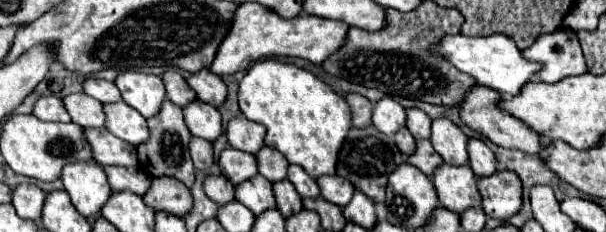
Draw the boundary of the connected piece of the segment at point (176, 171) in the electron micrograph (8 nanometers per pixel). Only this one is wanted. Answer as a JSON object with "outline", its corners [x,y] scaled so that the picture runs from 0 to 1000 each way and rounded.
{"outline":[[[271,435],[264,487],[251,513],[244,513],[248,547],[248,608],[231,625],[231,728],[244,746],[248,763],[287,763],[300,780],[307,806],[320,797],[320,711],[314,685],[310,616],[314,616],[314,556],[304,522],[300,461],[287,453],[284,435]]]}

